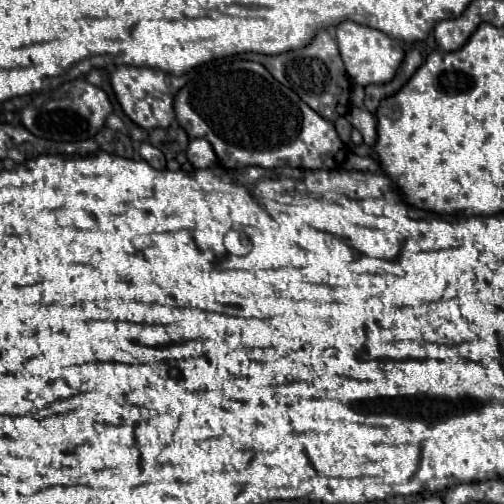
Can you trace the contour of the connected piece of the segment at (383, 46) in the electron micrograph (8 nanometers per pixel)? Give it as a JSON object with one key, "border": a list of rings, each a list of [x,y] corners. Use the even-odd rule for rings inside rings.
{"border":[[[343,21],[335,29],[337,29],[335,37],[337,37],[341,59],[345,63],[349,77],[355,83],[369,85],[369,83],[385,83],[389,79],[393,79],[393,75],[397,73],[397,69],[403,61],[403,53],[405,53],[403,45],[399,41],[393,41],[383,31],[377,31],[377,29],[371,29],[367,25],[359,25],[353,21]]]}

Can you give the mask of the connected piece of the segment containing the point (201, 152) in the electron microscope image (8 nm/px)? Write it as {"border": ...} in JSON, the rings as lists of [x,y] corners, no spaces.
{"border":[[[193,139],[187,147],[187,159],[195,169],[209,169],[217,165],[217,155],[207,139]]]}

